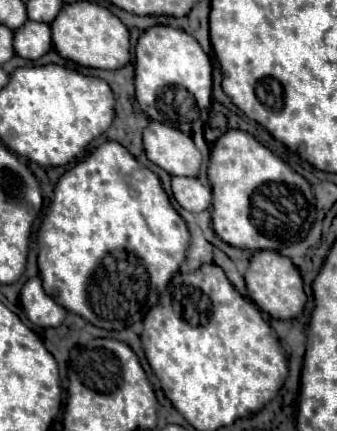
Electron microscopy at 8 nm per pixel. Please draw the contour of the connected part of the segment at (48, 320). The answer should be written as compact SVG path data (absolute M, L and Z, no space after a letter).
M29 278L23 284L21 290L21 304L23 310L27 314L27 318L41 328L49 328L49 326L59 326L67 314L67 310L63 306L59 306L45 290L41 284L41 278Z

